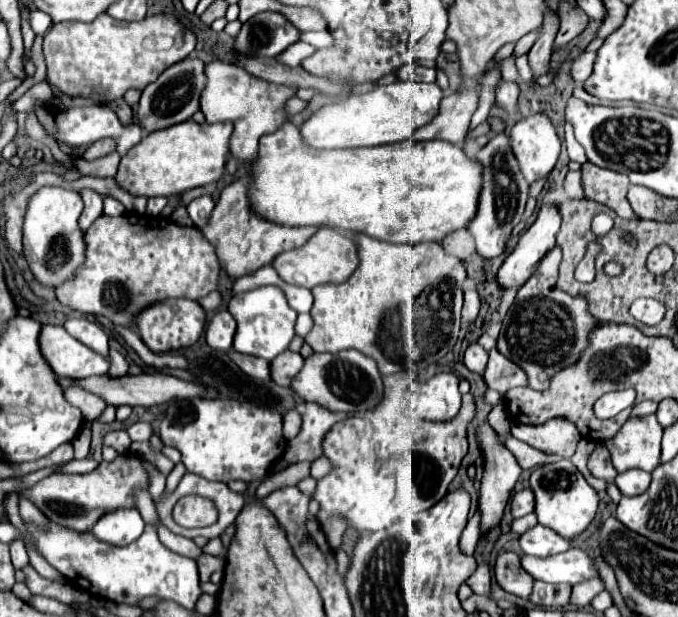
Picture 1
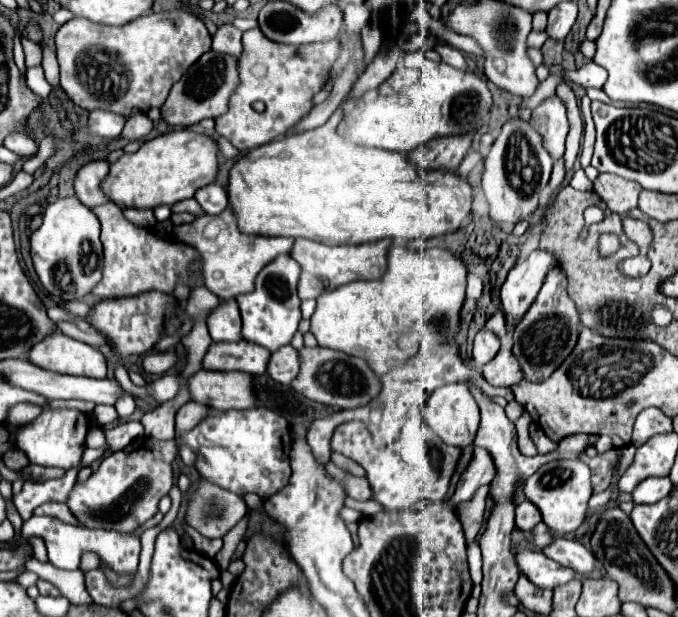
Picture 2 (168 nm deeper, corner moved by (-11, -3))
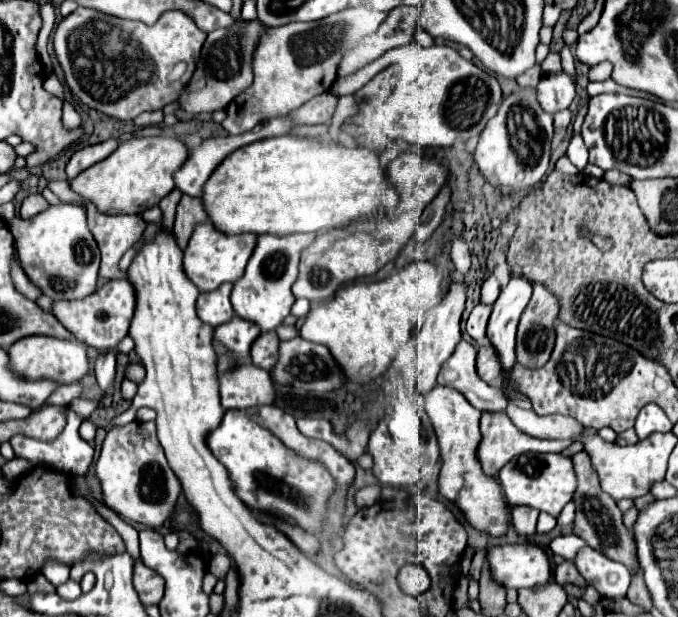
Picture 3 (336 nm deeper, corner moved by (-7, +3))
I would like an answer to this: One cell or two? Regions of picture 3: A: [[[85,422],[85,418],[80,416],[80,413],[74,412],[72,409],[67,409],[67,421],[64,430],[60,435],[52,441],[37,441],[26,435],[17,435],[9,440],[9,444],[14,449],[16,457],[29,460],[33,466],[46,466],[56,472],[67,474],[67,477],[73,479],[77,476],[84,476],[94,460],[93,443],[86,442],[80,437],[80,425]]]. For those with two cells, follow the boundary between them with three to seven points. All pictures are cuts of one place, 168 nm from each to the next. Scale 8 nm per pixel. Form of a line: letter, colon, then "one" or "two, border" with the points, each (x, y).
A: one

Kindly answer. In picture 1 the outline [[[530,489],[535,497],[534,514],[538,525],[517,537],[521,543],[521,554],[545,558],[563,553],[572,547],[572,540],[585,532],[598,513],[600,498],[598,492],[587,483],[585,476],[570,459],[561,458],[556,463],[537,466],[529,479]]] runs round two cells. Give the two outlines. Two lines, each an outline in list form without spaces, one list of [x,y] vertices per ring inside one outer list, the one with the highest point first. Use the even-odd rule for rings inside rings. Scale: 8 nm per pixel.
[[[561,458],[556,463],[537,466],[531,473],[529,483],[535,497],[534,514],[538,524],[545,525],[565,540],[573,540],[585,532],[598,513],[598,492],[587,483],[585,476],[570,459]]]
[[[535,525],[516,539],[521,543],[521,554],[545,558],[563,553],[572,547],[572,540],[565,540],[545,525]]]

